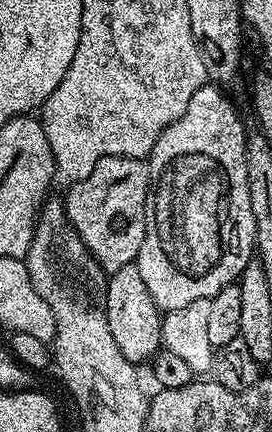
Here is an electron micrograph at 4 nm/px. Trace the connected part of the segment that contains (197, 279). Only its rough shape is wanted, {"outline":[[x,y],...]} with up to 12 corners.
{"outline":[[213,83],[148,158],[136,264],[162,311],[256,249],[248,128]]}

